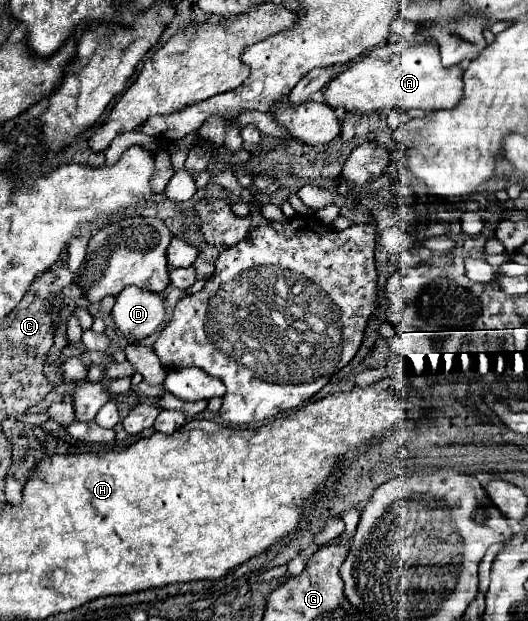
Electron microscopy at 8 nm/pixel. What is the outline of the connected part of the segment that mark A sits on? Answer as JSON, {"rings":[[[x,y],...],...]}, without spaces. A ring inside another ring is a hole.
{"rings":[[[406,39],[376,47],[370,55],[352,63],[324,89],[324,103],[332,109],[370,115],[390,109],[424,109],[438,111],[454,107],[462,97],[462,71],[458,67],[444,69],[436,45],[414,45]]]}

